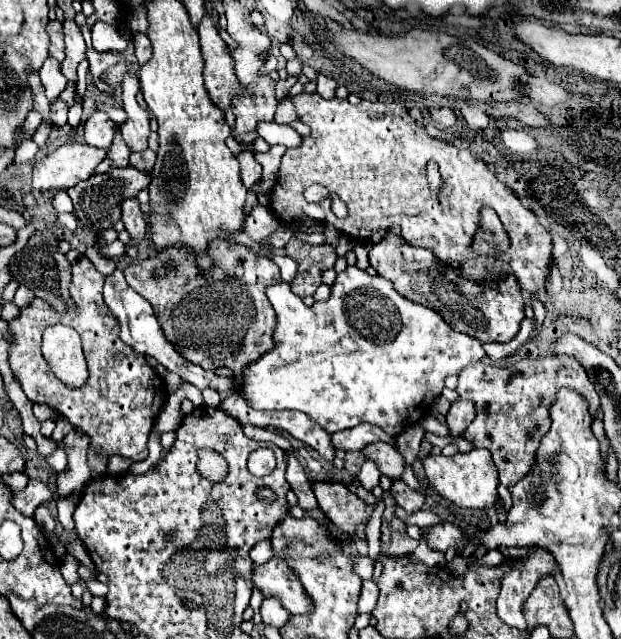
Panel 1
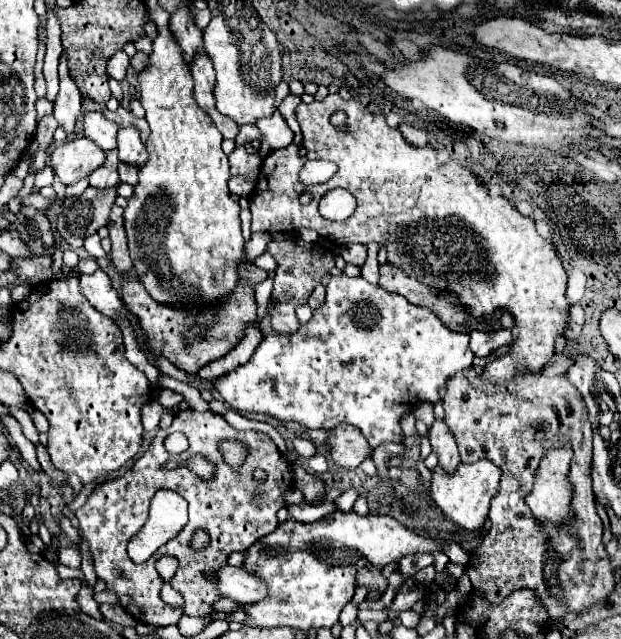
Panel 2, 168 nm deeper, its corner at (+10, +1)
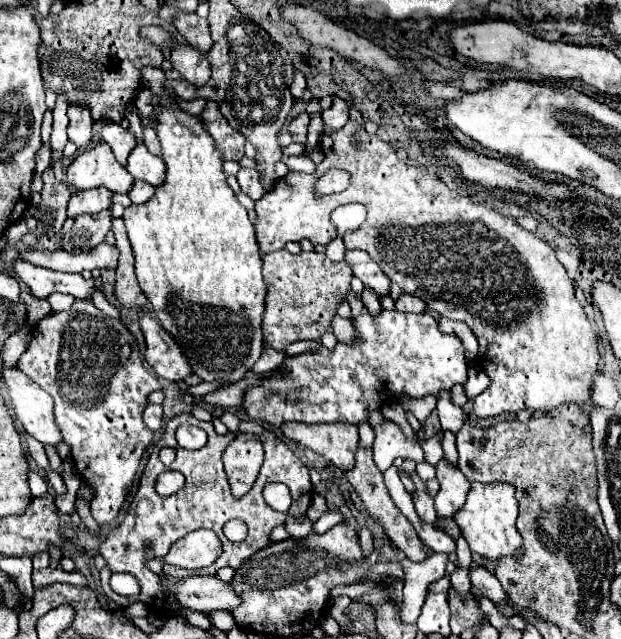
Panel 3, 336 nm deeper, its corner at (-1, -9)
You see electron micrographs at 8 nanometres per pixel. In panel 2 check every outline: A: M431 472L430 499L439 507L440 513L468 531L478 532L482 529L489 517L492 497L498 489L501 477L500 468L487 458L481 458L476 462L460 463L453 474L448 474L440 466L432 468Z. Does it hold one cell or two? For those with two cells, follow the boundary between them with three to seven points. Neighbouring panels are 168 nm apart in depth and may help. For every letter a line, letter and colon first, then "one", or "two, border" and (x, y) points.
A: one

